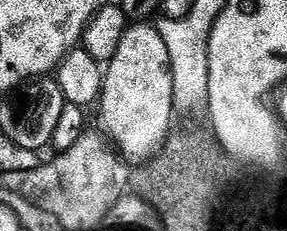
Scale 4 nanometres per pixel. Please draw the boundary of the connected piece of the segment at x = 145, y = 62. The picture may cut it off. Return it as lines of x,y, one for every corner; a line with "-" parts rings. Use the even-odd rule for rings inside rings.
148,22
133,23
124,31
122,42
118,42
114,58
103,69
103,84
98,101
100,124
104,127
105,134
120,147
120,152
126,159
144,162
164,147
174,128
172,97
172,67
168,65
168,51
160,37
159,27

